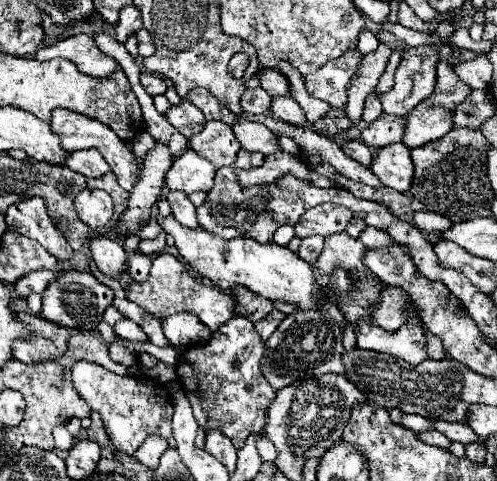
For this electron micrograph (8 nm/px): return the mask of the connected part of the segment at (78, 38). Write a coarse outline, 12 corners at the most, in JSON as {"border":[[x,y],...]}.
{"border":[[91,35],[67,37],[35,53],[37,61],[73,61],[91,77],[109,77],[119,65]]}

